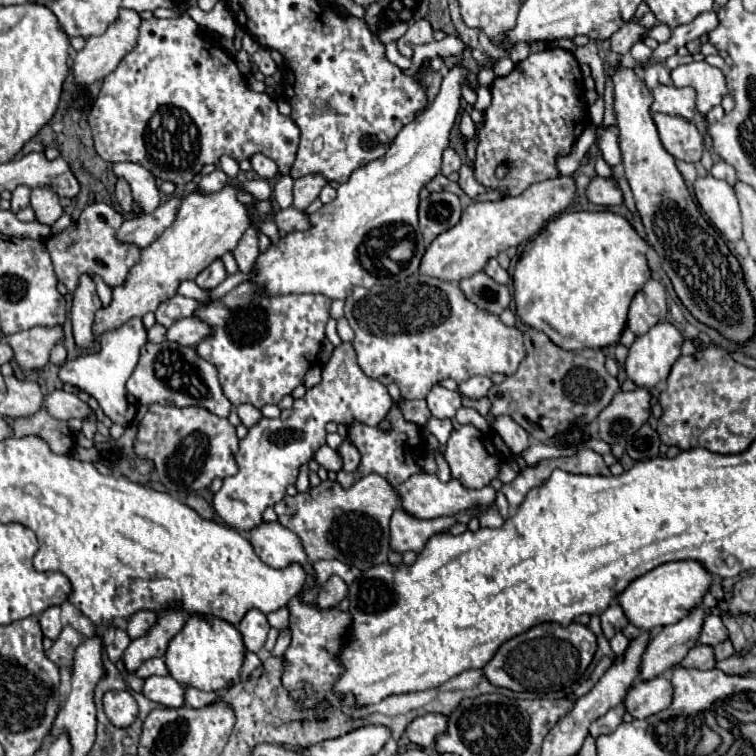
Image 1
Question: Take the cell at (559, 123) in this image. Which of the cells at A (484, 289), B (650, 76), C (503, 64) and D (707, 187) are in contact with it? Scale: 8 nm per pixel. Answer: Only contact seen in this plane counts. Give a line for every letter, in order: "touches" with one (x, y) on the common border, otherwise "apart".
A: apart
B: apart
C: touches (508, 72)
D: apart

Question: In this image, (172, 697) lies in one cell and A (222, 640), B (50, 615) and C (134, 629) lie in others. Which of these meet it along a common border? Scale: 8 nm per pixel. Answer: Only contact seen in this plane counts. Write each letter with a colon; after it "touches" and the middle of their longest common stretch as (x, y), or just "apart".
A: touches (176, 679)
B: apart
C: apart

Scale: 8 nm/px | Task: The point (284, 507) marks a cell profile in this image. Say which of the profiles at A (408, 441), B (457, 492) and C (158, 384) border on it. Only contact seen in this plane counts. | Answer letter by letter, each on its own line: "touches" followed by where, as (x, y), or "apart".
A: touches (363, 477)
B: touches (399, 494)
C: apart

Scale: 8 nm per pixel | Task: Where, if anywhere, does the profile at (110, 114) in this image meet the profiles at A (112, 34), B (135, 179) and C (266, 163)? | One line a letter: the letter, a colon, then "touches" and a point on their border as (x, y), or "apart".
A: touches (127, 53)
B: touches (137, 163)
C: touches (268, 157)

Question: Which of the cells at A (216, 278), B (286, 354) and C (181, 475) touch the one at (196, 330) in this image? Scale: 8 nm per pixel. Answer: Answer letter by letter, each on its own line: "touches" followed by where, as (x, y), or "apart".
A: apart
B: touches (206, 325)
C: apart

